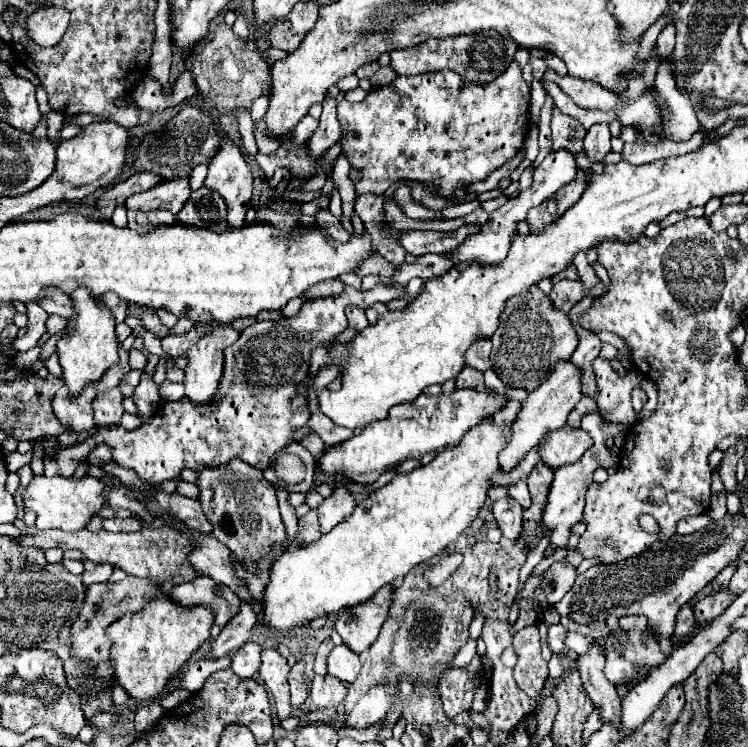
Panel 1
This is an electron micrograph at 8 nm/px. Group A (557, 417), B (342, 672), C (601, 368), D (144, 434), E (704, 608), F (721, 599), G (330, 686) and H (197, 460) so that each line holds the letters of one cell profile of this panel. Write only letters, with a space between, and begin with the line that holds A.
A
B
C
D H
E F
G

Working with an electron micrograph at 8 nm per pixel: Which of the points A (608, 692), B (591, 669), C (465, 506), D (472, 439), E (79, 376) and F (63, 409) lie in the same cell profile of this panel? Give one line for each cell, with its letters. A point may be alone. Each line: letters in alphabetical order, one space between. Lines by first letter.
A B
C D
E
F

